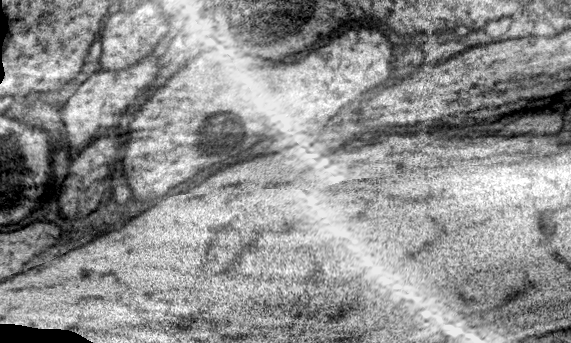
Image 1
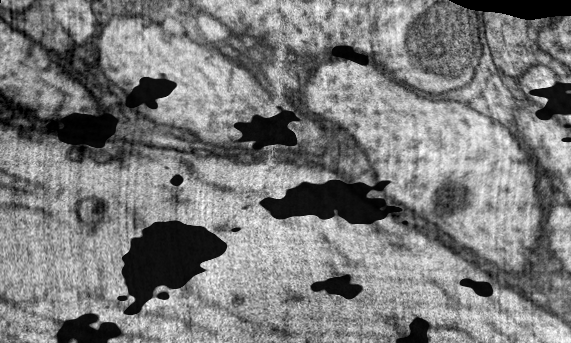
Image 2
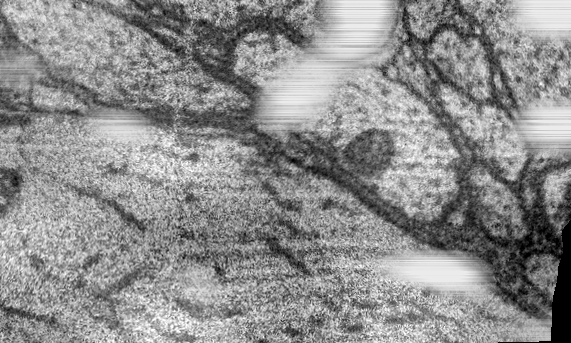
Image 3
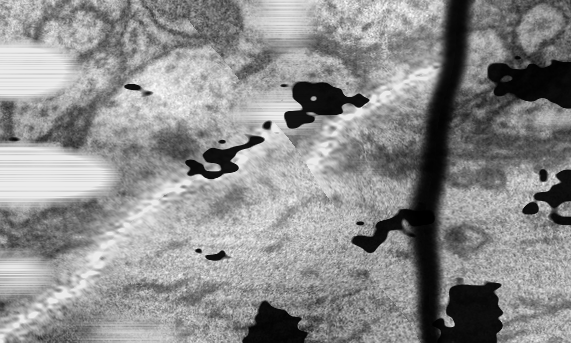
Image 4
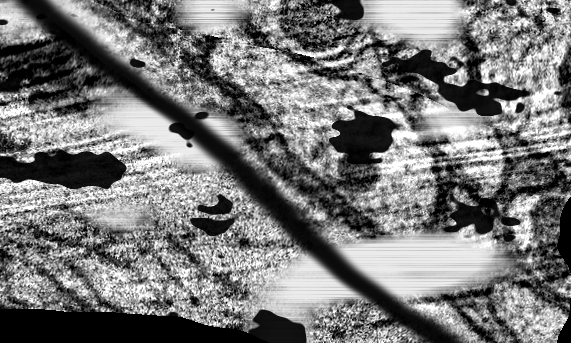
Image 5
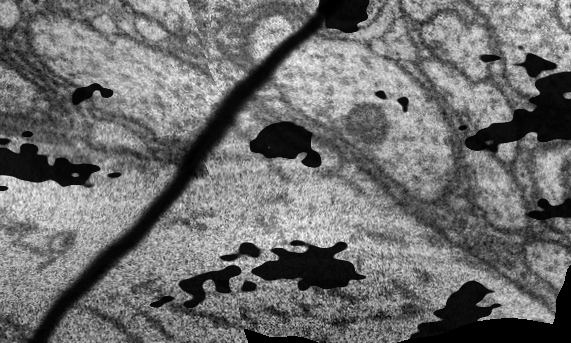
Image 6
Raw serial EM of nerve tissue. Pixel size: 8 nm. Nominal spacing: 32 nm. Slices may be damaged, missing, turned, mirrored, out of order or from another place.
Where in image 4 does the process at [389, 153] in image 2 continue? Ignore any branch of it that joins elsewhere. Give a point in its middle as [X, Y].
[193, 101]

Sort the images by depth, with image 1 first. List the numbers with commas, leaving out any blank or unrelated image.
1, 3, 6, 5, 2, 4

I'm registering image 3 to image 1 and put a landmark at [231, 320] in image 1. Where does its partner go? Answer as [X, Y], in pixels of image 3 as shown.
[308, 316]

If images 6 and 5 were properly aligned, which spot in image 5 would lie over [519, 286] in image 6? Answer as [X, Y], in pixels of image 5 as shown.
[483, 334]

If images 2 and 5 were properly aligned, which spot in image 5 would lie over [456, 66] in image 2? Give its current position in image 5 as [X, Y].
[329, 35]

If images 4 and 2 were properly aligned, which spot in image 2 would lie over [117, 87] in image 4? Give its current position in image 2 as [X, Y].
[516, 141]

